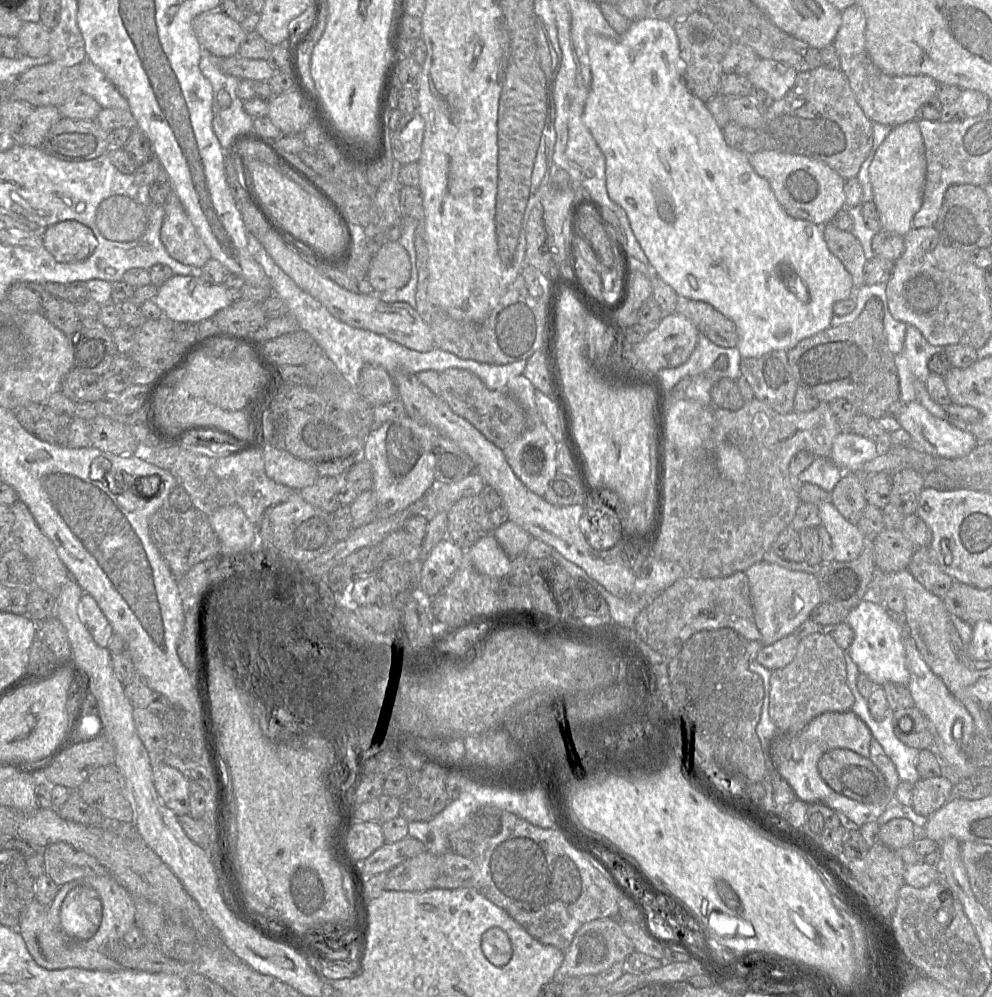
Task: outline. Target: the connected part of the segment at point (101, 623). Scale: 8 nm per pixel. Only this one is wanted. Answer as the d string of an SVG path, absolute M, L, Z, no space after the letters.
M84 593L80 599L79 617L94 641L100 647L107 648L113 635L112 626L95 599L87 593Z

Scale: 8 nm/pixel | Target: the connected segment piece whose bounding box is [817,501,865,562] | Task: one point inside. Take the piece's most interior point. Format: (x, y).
(848, 542)

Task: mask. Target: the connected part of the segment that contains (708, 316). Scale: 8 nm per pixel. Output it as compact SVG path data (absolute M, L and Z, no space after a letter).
M679 297L677 312L690 319L699 333L704 334L714 344L725 348L737 347L738 334L735 324L712 305Z

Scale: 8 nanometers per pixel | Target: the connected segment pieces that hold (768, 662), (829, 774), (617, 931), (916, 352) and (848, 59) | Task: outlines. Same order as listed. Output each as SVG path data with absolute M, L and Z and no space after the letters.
M792 633L773 644L763 645L756 660L771 671L782 668L793 661L799 642L800 640Z
M832 749L825 752L817 763L819 775L836 793L863 804L878 804L886 798L887 785L883 775L870 759L848 750Z
M601 918L584 924L575 934L570 946L564 950L564 960L552 981L597 975L618 962L626 962L635 951L632 941L623 933L618 918Z
M907 325L903 350L895 355L901 402L907 404L916 400L914 381L927 382L931 374L929 360L944 348L931 345L916 327Z
M853 4L842 11L842 23L835 36L834 46L840 60L840 70L848 78L858 105L875 123L892 127L918 119L920 107L936 95L938 83L925 75L889 76L872 62L865 41L866 17L860 6Z

